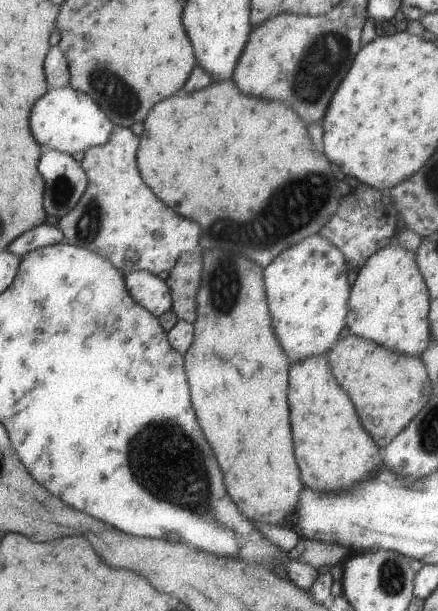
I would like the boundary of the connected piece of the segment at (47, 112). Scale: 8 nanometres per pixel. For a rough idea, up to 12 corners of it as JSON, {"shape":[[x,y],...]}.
{"shape":[[48,88],[29,112],[43,149],[107,142],[114,124],[92,98]]}

